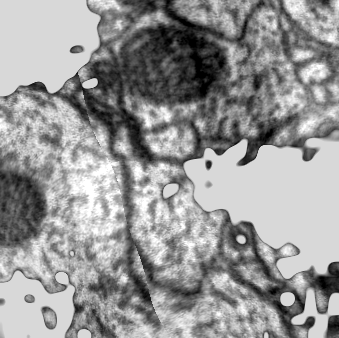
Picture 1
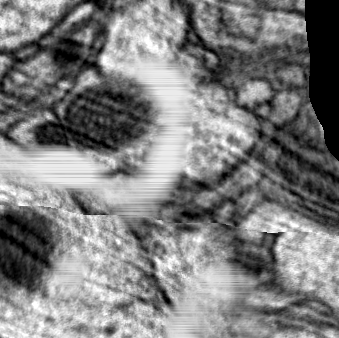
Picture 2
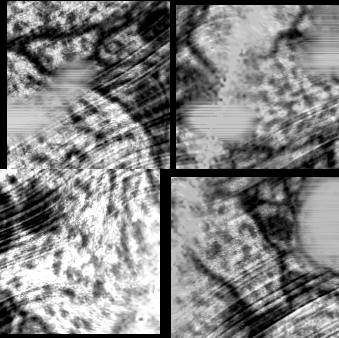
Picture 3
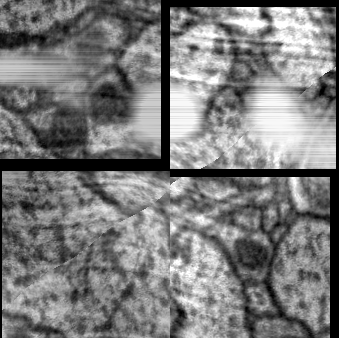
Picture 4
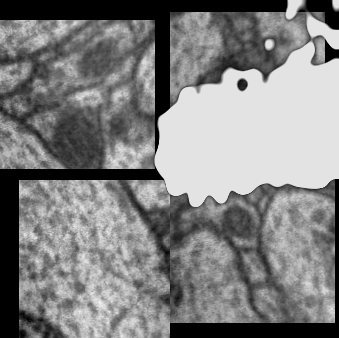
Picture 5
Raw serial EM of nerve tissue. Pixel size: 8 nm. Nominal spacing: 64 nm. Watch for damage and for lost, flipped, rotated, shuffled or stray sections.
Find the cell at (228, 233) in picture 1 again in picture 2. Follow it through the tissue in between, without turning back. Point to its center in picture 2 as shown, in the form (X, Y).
(254, 261)

